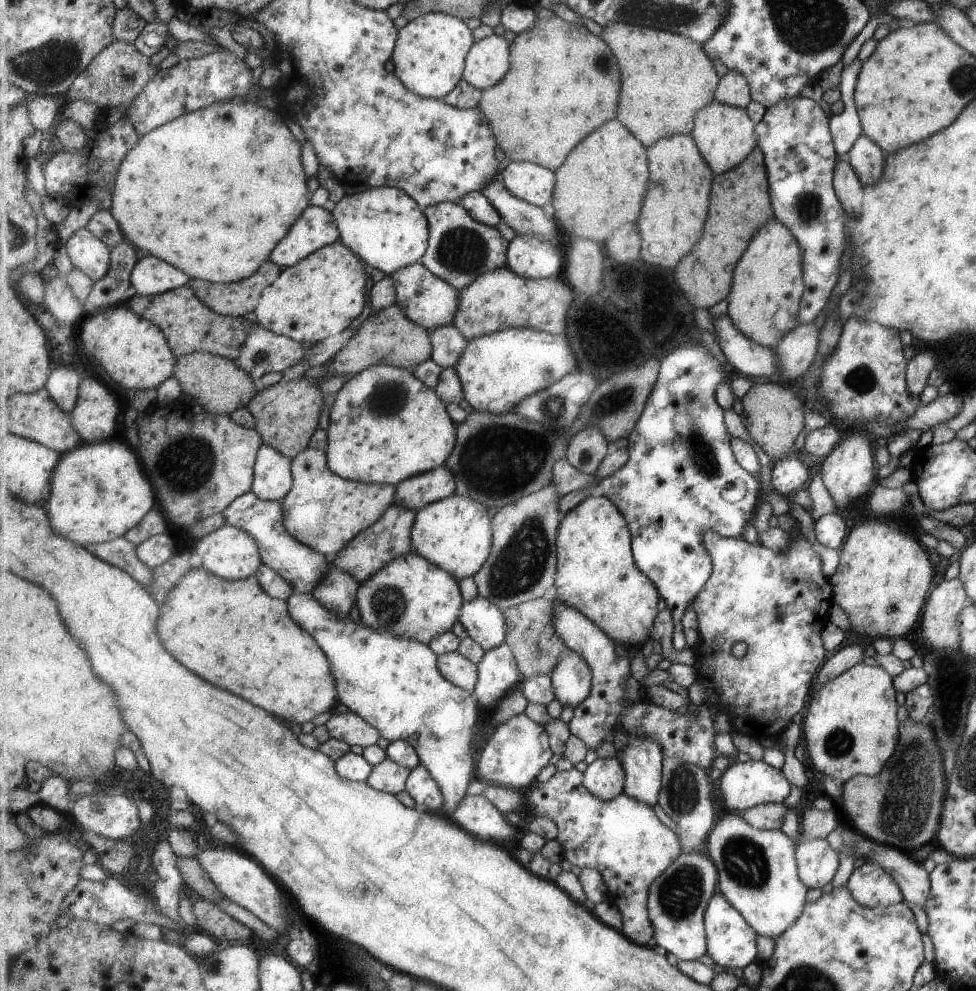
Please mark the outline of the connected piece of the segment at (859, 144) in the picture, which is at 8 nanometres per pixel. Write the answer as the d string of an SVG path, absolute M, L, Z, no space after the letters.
M861 134L847 152L849 164L854 169L855 176L861 184L875 184L881 178L885 154L877 147L875 142Z

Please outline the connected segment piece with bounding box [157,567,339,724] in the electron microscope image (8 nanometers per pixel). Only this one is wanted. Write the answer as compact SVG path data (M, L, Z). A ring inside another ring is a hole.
M198 567L179 580L179 584L171 590L160 610L157 630L165 648L181 664L191 668L205 680L213 682L215 686L235 692L237 696L243 696L293 724L310 722L324 712L332 713L339 702L329 657L323 652L319 642L291 617L288 601L271 597L255 575L246 579L225 580L207 572L203 567Z

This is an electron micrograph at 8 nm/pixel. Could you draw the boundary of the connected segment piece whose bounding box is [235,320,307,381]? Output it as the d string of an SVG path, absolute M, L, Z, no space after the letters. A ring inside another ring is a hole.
M256 320L251 324L247 342L235 364L257 381L270 372L284 374L305 360L307 350L299 342L270 332Z

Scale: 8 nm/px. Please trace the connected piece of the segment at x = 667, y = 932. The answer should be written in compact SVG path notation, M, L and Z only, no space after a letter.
M685 852L655 880L648 902L655 945L673 954L679 961L699 960L708 954L705 916L711 900L719 892L719 878L719 868L707 854Z

